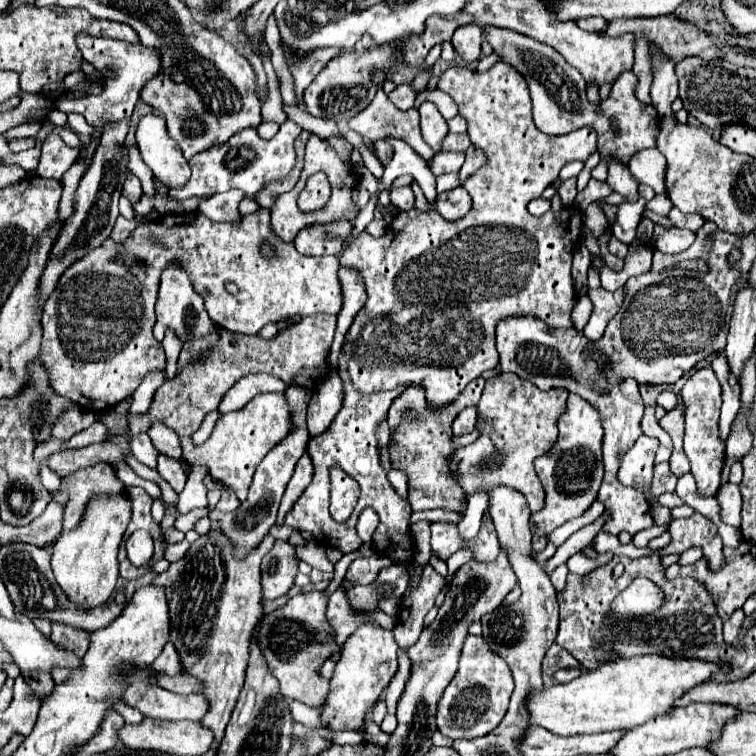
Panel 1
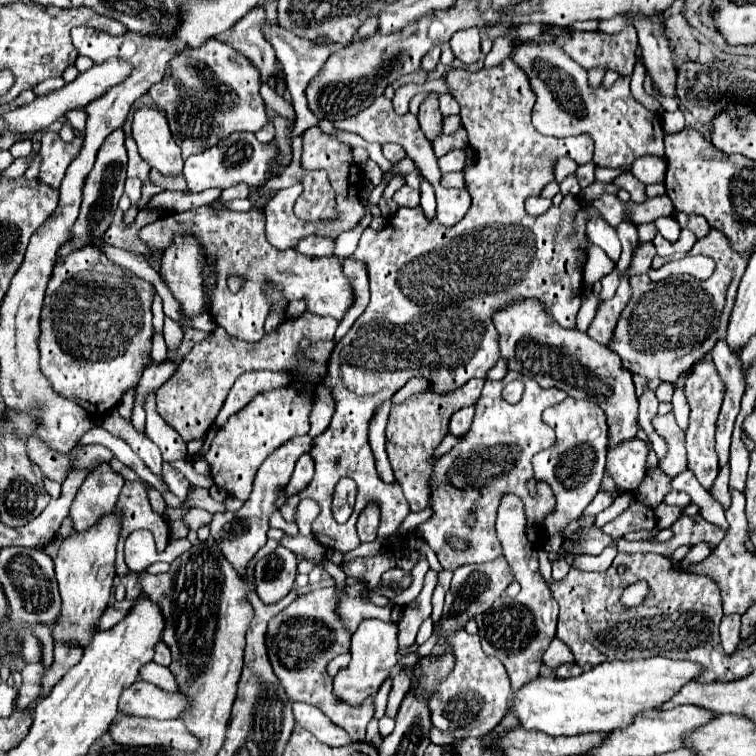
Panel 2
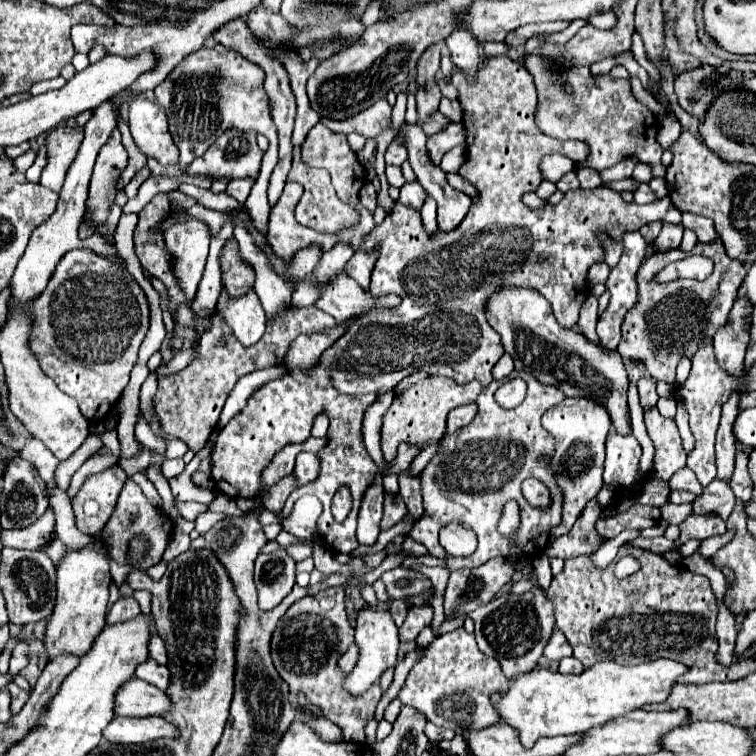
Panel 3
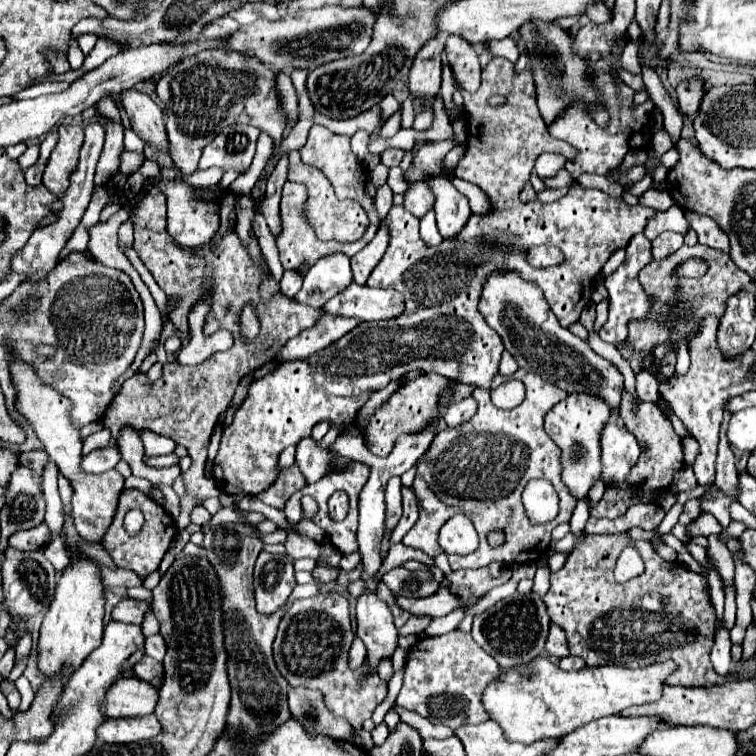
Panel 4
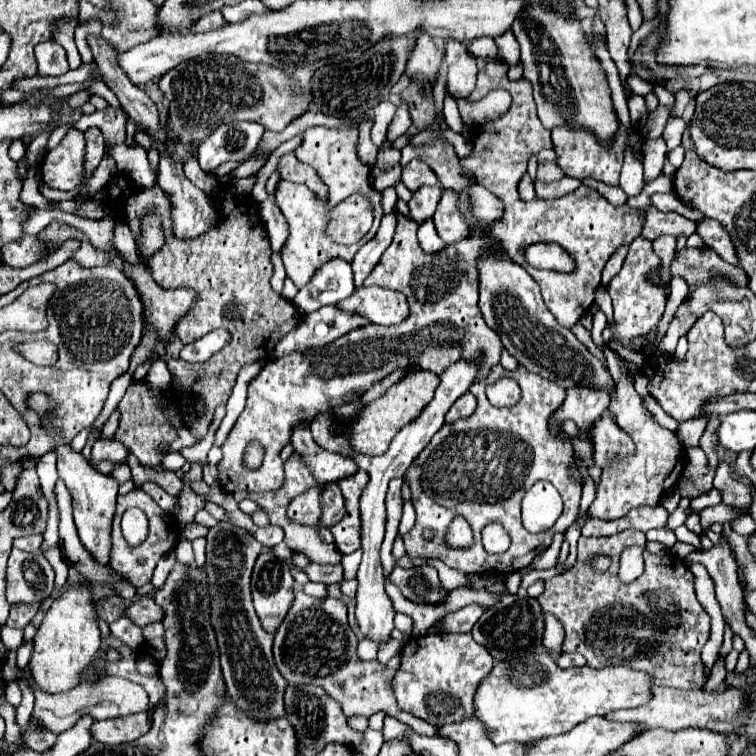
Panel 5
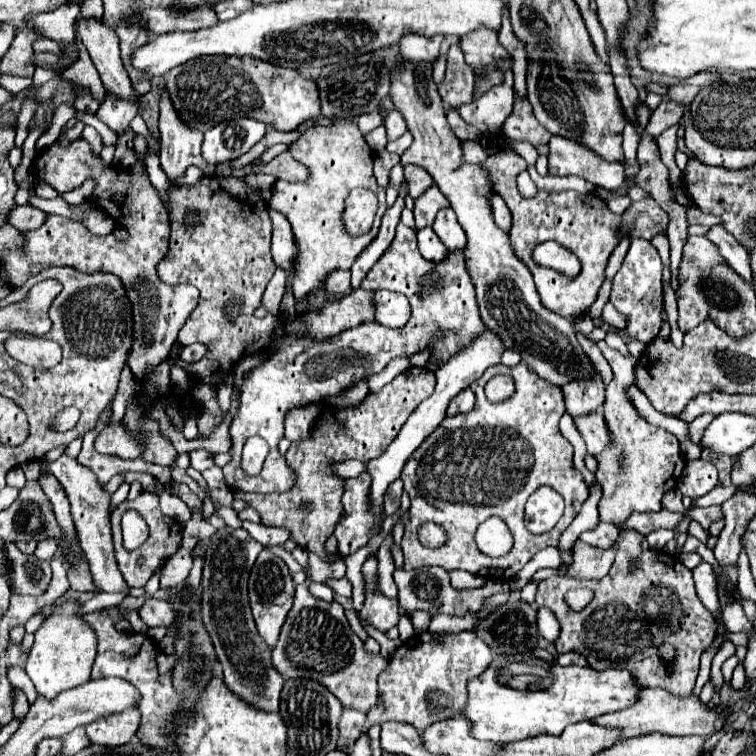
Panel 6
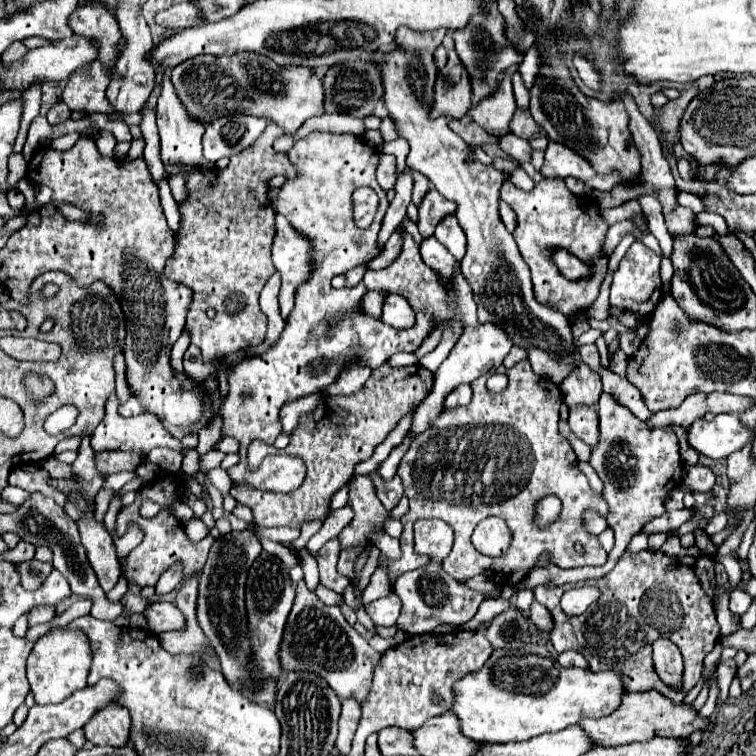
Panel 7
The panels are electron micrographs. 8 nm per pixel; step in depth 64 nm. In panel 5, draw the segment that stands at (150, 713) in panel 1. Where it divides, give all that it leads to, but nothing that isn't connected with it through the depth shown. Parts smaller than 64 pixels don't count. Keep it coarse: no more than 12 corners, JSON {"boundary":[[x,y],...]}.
{"boundary":[[118,678],[60,694],[34,690],[30,732],[60,734],[82,716],[146,710],[146,690]]}

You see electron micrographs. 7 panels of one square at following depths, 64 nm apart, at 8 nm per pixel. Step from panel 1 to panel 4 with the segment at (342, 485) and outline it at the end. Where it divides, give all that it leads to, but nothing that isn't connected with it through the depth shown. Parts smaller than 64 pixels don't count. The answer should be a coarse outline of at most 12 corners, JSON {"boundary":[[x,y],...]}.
{"boundary":[[336,491],[328,500],[332,520],[344,520],[348,514],[348,498]]}

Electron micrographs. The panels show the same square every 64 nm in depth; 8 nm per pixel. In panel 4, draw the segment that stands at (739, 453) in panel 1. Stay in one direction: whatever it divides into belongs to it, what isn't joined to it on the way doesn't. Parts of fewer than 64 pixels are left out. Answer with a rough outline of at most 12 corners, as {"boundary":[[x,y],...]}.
{"boundary":[[716,488],[704,496],[702,510],[712,512],[722,528],[730,524],[730,498]]}

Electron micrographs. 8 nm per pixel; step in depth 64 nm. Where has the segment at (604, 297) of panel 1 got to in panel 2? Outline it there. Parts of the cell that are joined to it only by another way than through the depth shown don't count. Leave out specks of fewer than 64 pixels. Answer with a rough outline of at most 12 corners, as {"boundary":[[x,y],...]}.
{"boundary":[[620,276],[614,298],[600,304],[588,330],[602,346],[610,344],[632,288]]}

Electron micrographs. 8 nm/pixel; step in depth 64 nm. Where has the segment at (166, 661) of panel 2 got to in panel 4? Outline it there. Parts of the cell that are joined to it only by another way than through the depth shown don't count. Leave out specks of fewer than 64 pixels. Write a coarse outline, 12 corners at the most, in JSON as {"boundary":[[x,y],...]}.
{"boundary":[[160,634],[146,638],[146,654],[162,662],[166,644]]}

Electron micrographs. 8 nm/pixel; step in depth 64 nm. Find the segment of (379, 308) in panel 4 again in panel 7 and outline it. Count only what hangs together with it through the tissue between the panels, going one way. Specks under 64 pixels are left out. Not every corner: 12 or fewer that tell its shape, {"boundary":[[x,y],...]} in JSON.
{"boundary":[[390,294],[382,320],[398,330],[414,326],[416,314],[408,300]]}

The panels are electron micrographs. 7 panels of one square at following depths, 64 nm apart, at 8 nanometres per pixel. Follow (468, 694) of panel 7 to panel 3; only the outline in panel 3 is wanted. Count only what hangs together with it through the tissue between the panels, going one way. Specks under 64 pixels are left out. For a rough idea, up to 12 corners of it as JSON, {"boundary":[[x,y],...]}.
{"boundary":[[536,666],[490,700],[518,732],[580,734],[668,698],[686,666]]}

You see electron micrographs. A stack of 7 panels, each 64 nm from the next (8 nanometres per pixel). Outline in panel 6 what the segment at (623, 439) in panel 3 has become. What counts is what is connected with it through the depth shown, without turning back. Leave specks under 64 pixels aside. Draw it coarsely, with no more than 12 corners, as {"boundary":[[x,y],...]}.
{"boundary":[[602,410],[574,418],[592,456],[606,446]]}

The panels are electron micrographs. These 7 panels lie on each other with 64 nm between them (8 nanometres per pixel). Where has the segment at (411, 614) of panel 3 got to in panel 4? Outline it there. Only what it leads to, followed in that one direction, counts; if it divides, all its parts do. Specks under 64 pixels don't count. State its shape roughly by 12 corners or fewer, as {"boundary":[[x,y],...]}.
{"boundary":[[410,616],[400,634],[422,634],[432,618]]}

